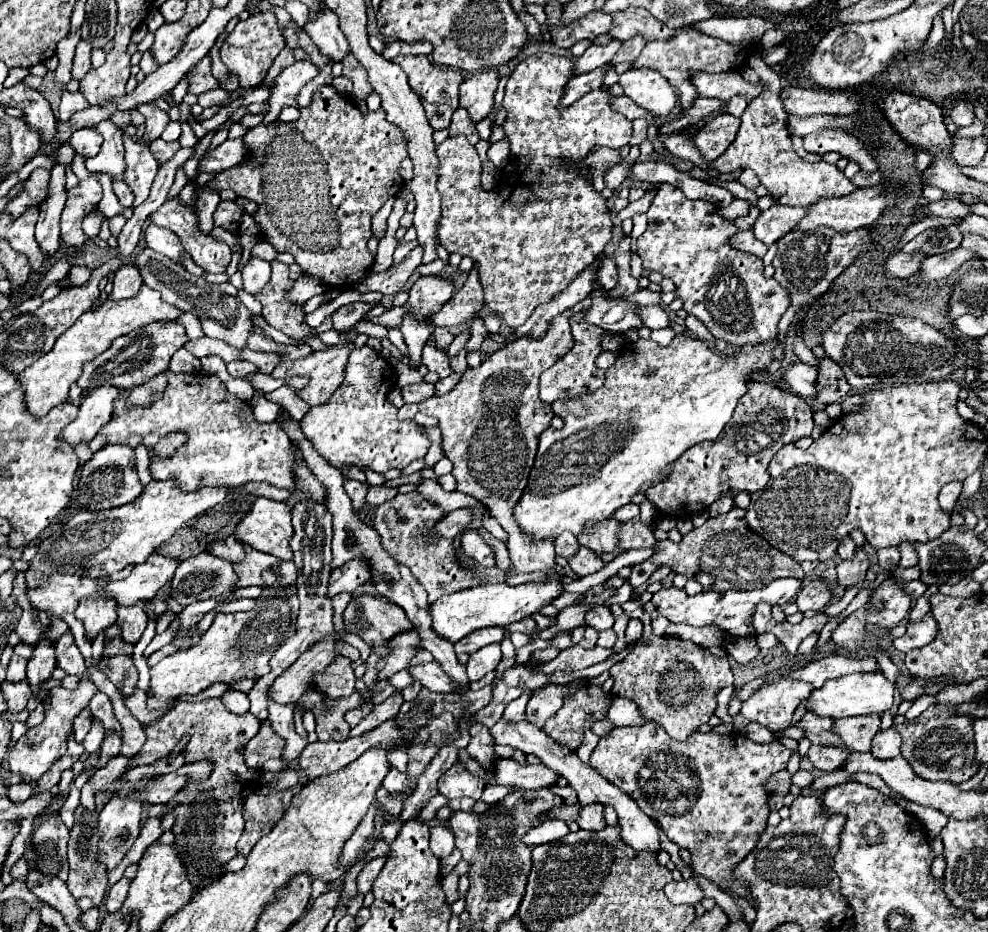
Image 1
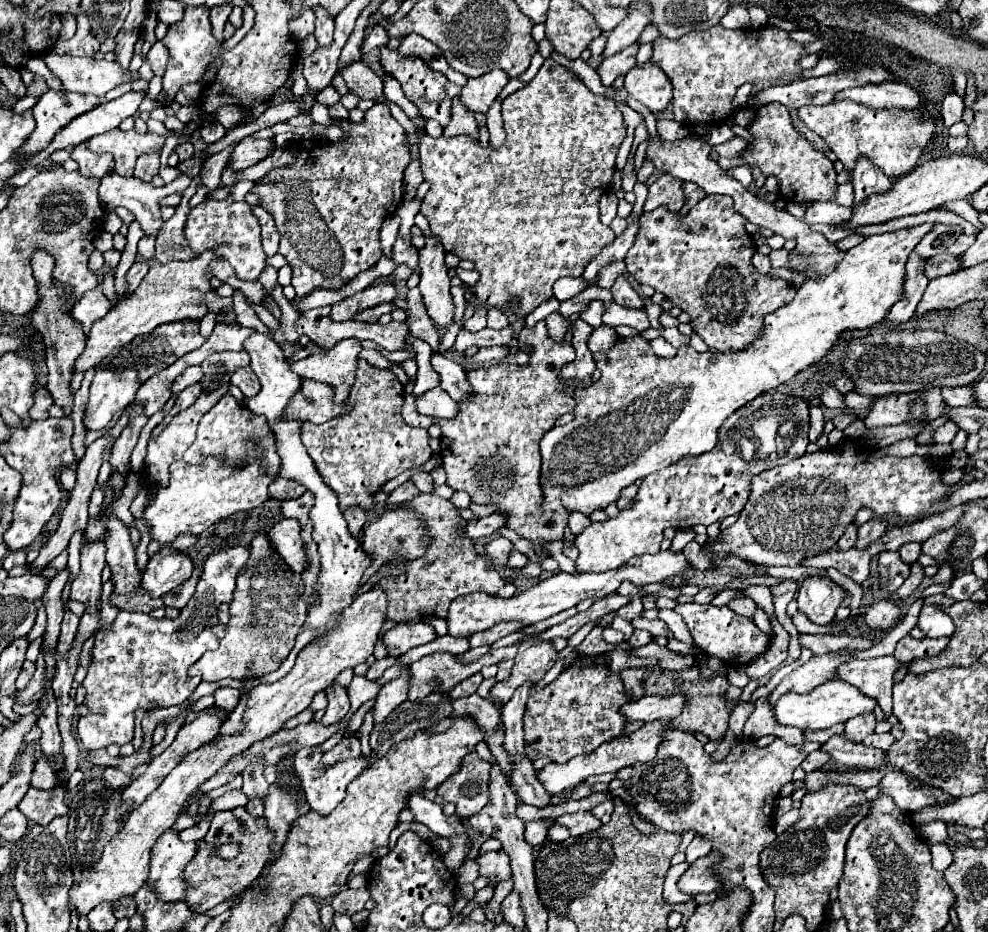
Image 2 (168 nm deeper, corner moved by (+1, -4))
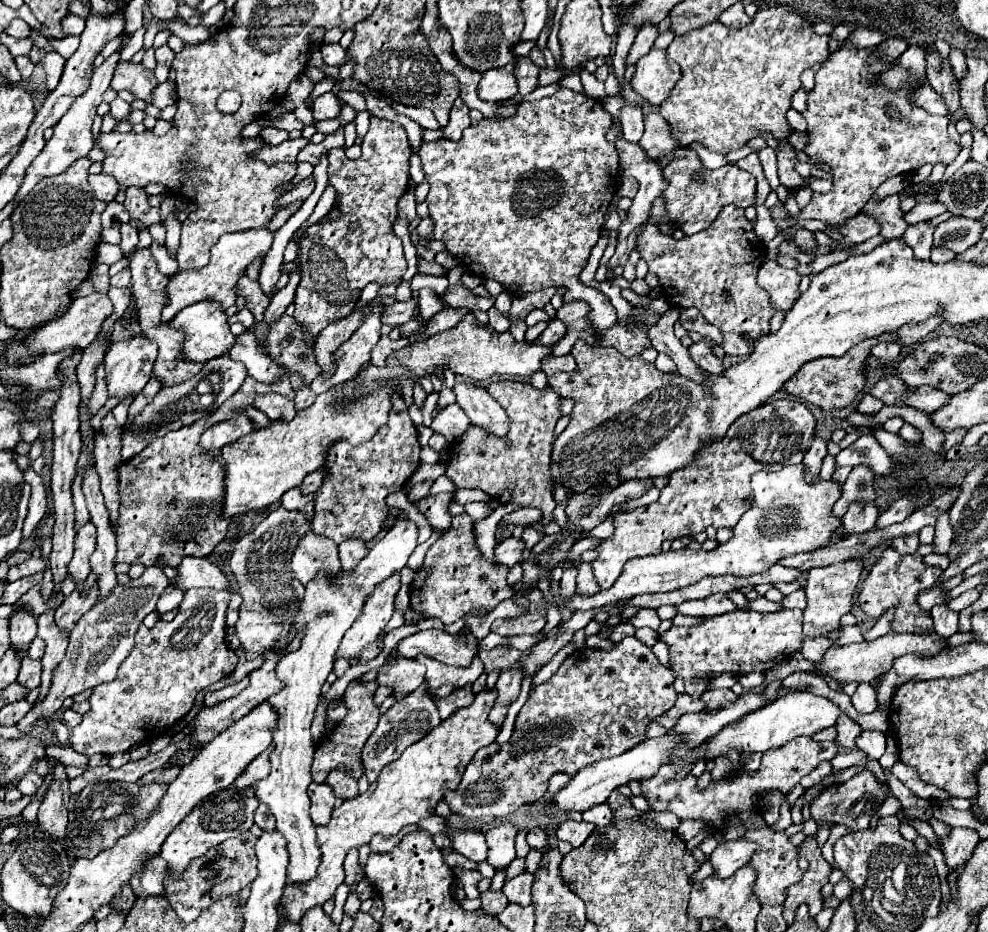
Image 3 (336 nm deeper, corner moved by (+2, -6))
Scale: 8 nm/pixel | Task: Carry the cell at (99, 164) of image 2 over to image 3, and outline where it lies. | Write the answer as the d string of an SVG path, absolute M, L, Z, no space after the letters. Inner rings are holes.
M99 173L99 175L89 175L89 183L91 183L93 193L95 193L97 199L101 199L101 201L105 201L105 203L115 201L117 191L119 191L119 185L117 185L117 181L115 181L113 177L107 177L107 175L103 175L103 173Z

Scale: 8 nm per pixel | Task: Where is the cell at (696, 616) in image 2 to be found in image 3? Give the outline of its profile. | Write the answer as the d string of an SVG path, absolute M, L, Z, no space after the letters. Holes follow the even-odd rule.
M737 609L719 617L707 617L705 623L695 627L671 627L659 639L669 647L669 669L685 681L685 691L699 699L709 687L709 683L701 683L701 679L723 673L743 675L749 671L769 671L801 651L801 609L791 609L787 615Z

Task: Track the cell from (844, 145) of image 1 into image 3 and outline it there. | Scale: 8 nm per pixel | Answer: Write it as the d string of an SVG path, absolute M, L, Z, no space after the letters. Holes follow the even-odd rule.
M891 195L891 197L887 197L885 201L879 201L879 203L869 199L863 213L869 213L879 221L883 241L901 239L905 229L907 229L907 223L901 219L903 213L899 209L899 197L897 195Z

